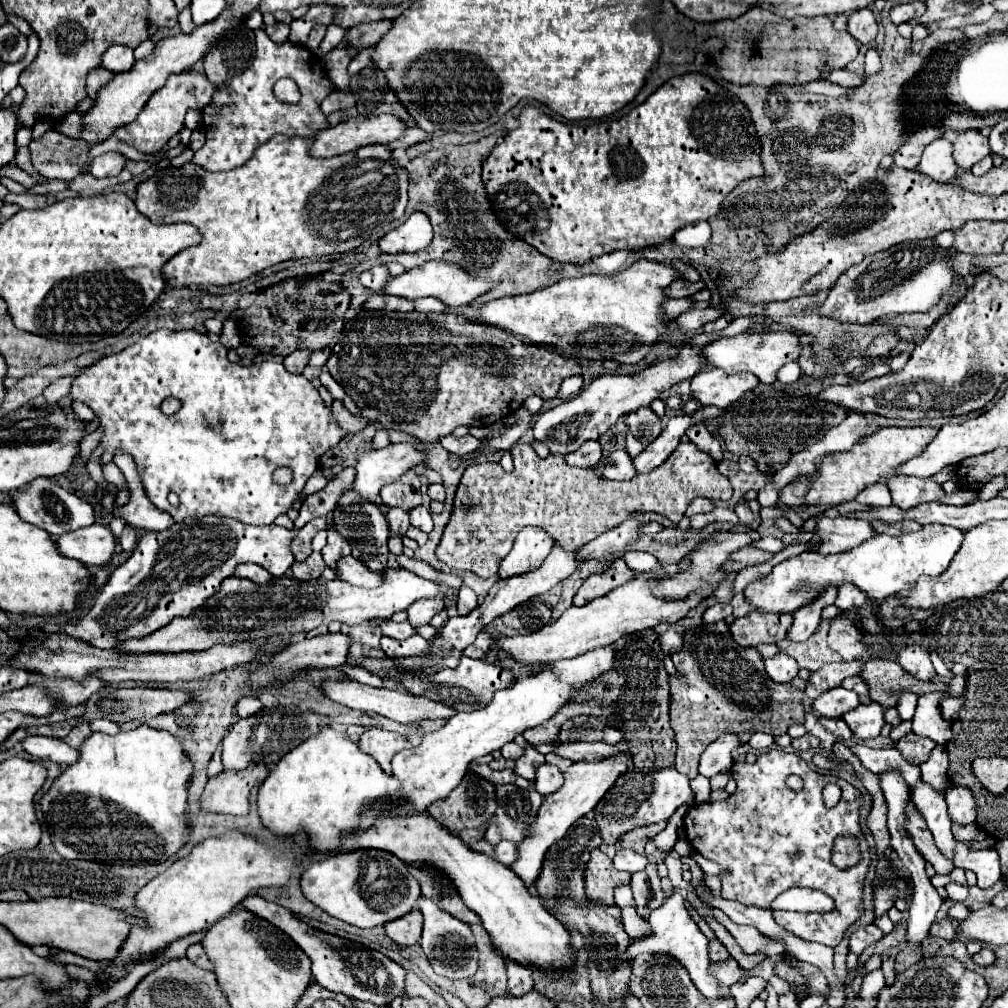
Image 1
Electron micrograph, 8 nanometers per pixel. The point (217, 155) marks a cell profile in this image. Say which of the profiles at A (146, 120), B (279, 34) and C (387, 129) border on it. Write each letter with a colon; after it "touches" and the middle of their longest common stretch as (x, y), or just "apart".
A: touches (211, 99)
B: touches (271, 39)
C: touches (321, 129)

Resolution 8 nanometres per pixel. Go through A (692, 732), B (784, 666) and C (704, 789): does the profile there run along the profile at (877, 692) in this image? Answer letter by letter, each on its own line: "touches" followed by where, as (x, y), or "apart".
A: apart
B: apart
C: apart

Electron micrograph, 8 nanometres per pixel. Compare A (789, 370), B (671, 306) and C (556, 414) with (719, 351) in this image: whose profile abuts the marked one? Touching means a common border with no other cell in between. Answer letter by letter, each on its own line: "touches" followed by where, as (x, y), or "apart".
A: touches (784, 364)
B: apart
C: touches (704, 355)

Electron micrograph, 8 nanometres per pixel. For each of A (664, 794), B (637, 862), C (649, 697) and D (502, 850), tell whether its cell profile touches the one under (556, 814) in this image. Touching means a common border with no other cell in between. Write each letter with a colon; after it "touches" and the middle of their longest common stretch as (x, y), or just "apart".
A: touches (611, 787)
B: apart
C: touches (630, 755)
D: touches (516, 854)

